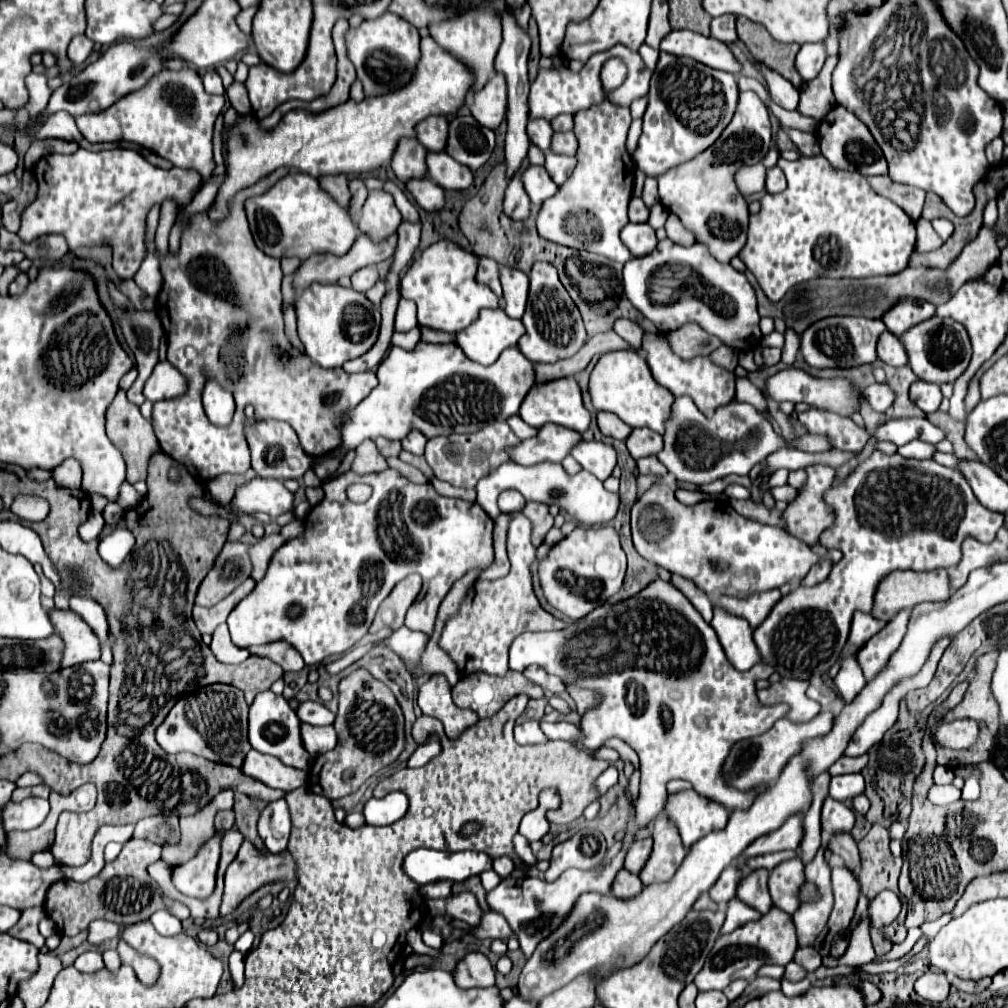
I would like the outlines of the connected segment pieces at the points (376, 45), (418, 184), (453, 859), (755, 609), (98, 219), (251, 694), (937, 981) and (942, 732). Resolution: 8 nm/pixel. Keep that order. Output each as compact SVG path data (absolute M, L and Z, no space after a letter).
M384 13L378 19L366 19L362 21L360 27L356 29L350 27L346 31L348 59L352 61L356 75L364 85L366 97L376 97L376 95L398 91L410 81L416 69L416 63L420 59L418 43L420 43L418 29L392 13Z
M420 179L420 181L410 181L406 183L408 191L414 195L416 203L424 209L424 211L440 211L444 209L444 189L440 185L436 185L430 179Z
M416 849L404 861L404 871L418 885L428 885L436 881L462 883L472 875L480 875L484 869L490 869L490 857L476 851L430 851Z
M772 589L772 591L762 591L762 593L752 593L744 599L740 597L720 597L718 603L732 615L738 615L742 619L746 619L750 623L750 627L758 627L766 615L772 611L772 607L778 603L780 599L780 591Z
M78 149L72 155L54 153L36 163L34 175L38 181L38 197L22 213L20 239L30 243L40 235L58 233L66 237L70 251L82 245L98 245L108 239L114 249L118 277L122 277L122 265L140 265L146 255L144 227L150 207L168 197L184 207L200 187L200 175L196 171L178 167L166 171L154 167L132 149L98 153Z
M202 649L200 655L202 663L198 667L198 673L202 673L202 677L198 677L198 681L202 681L202 685L230 683L242 689L250 703L258 693L268 691L270 685L284 675L284 671L276 663L260 657L250 657L242 665L224 665L216 661L210 649Z
M924 973L916 985L914 985L916 993L928 1001L944 1001L948 997L948 989L950 989L950 981L944 973Z
M954 721L954 723L942 723L935 733L937 744L963 750L970 748L978 738L980 727L974 721Z

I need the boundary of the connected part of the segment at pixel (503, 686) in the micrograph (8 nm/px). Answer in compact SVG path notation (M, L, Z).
M508 671L504 679L490 675L472 675L459 679L452 697L458 707L472 709L480 719L486 719L494 717L494 713L498 713L498 709L502 709L510 697L524 693L530 685L534 683L522 677L522 673L514 671Z

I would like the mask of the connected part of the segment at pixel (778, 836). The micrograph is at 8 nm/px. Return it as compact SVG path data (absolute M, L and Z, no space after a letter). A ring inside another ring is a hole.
M798 811L798 813L790 815L780 829L758 837L742 853L742 857L738 859L738 865L744 867L744 861L748 857L764 855L764 853L770 853L770 851L782 851L782 849L794 849L794 851L798 851L800 849L800 843L802 843L802 837L804 837L804 813Z

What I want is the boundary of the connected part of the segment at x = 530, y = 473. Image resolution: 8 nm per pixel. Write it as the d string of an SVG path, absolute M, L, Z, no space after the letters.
M506 461L496 471L492 471L488 477L478 481L478 485L476 485L478 499L476 499L476 503L494 519L496 517L496 499L506 489L520 491L526 501L558 505L560 509L568 511L570 517L578 519L584 525L608 523L608 521L614 519L614 515L618 511L618 495L608 493L602 487L602 481L598 481L592 473L580 471L578 475L568 475L562 469L562 465L556 465L556 463L542 463L542 465L534 465L534 467L522 467L522 465L516 465L512 461Z

